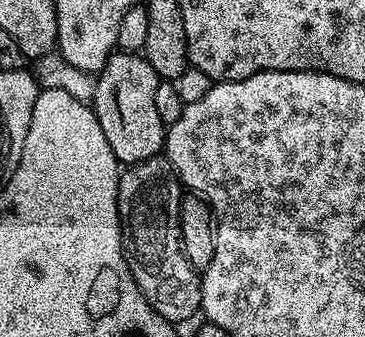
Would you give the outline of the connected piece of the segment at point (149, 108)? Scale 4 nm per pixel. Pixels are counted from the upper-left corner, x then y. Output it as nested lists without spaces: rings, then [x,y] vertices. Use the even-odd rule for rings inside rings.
[[[115,52],[111,54],[104,68],[97,75],[92,109],[108,148],[112,148],[119,163],[133,164],[149,158],[157,158],[163,153],[166,130],[156,112],[156,88],[158,73],[148,64],[141,53]]]

